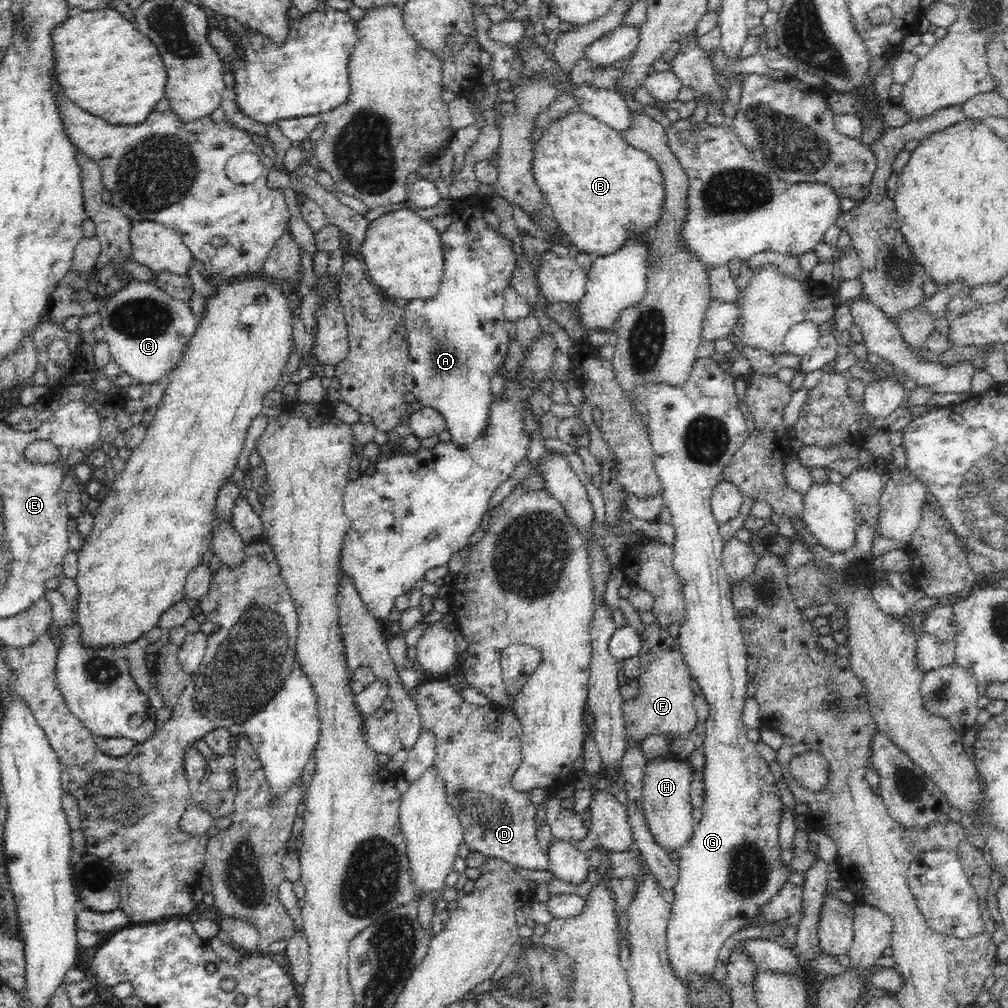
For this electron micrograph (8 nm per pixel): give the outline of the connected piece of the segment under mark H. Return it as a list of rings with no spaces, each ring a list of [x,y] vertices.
[[[656,758],[656,760],[650,760],[650,762],[647,762],[646,760],[646,767],[647,770],[645,771],[645,780],[643,781],[643,811],[647,820],[647,823],[649,824],[650,832],[654,835],[655,841],[660,843],[660,846],[667,852],[678,852],[680,850],[680,846],[684,846],[686,842],[690,838],[692,838],[692,832],[695,828],[695,821],[692,819],[692,810],[693,804],[691,803],[691,784],[690,784],[690,778],[693,778],[694,776],[694,770],[693,772],[690,772],[690,768],[688,768],[688,764],[684,762],[684,760],[676,760],[676,758]]]

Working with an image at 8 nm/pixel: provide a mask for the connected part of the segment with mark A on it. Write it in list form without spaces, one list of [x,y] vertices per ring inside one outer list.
[[[473,199],[451,205],[452,222],[440,235],[444,270],[438,294],[430,300],[408,301],[403,308],[409,342],[409,359],[405,366],[405,385],[415,400],[437,410],[445,418],[452,443],[460,449],[472,448],[487,429],[493,403],[491,378],[508,354],[510,339],[504,329],[504,290],[516,267],[512,240],[494,231],[484,219],[484,207]]]

